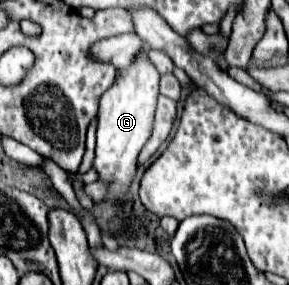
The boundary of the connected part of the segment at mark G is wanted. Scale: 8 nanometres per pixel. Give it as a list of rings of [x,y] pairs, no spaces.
[[[141,50],[133,62],[115,78],[111,88],[101,96],[97,114],[97,148],[93,166],[103,180],[109,182],[111,196],[121,196],[135,174],[135,162],[143,144],[151,136],[153,114],[159,96],[159,72],[149,60],[147,52]]]

